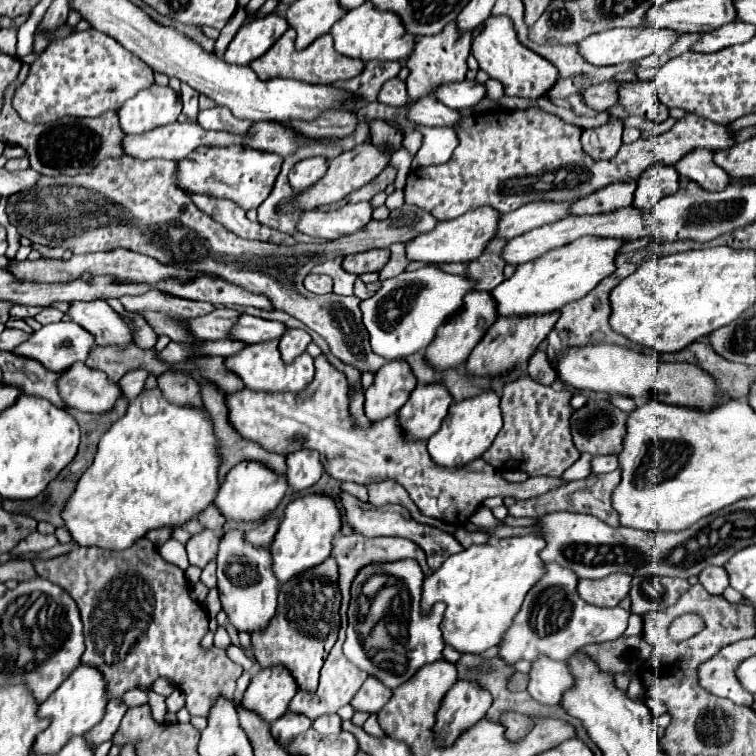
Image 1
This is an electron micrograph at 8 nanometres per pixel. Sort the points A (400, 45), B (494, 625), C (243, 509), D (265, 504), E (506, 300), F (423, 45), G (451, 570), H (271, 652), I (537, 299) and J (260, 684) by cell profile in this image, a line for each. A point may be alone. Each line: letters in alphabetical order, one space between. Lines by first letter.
A
B G
C D
E I
F
H
J

